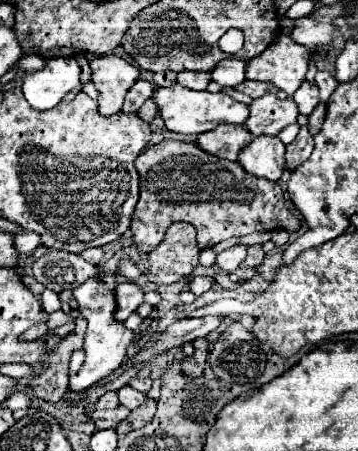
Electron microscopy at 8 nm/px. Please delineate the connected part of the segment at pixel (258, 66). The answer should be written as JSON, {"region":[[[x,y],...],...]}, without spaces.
{"region":[[[279,34],[275,44],[251,60],[251,66],[247,66],[247,80],[269,82],[291,96],[305,80],[311,56],[311,48],[293,42],[285,34]]]}

